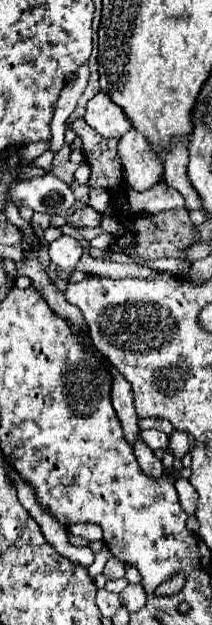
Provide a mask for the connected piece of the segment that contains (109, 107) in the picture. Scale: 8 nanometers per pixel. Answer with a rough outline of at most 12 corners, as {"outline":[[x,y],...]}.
{"outline":[[105,93],[87,103],[85,121],[105,139],[131,129]]}

